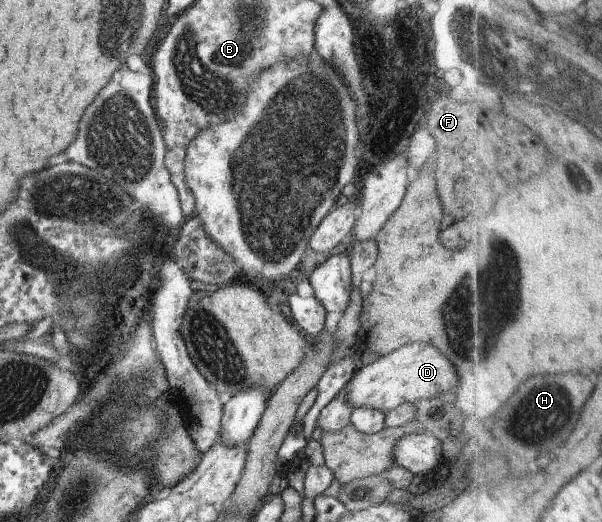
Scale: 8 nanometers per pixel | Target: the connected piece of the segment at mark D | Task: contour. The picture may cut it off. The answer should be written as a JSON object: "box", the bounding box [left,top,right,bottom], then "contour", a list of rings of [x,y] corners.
{"box":[342,344,457,412],"contour":[[[407,344],[403,348],[381,355],[374,362],[356,370],[354,374],[342,388],[352,410],[358,406],[366,406],[386,412],[403,403],[436,398],[437,394],[443,394],[443,398],[447,398],[457,382],[457,374],[451,362],[437,347],[429,344]]]}

